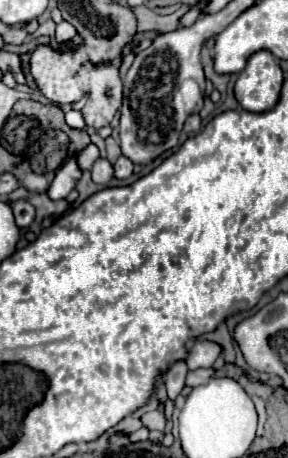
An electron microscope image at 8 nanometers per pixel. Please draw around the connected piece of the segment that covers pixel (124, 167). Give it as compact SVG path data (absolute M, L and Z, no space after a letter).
M120 156L120 158L116 160L116 164L114 164L114 176L116 176L118 180L124 180L124 178L128 178L128 176L132 174L132 168L134 168L134 164L132 164L128 158Z

